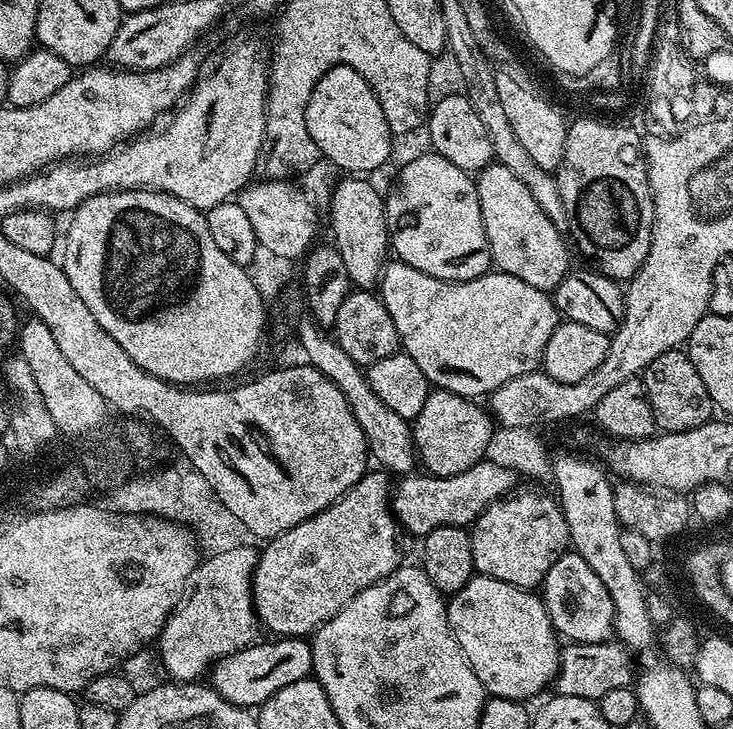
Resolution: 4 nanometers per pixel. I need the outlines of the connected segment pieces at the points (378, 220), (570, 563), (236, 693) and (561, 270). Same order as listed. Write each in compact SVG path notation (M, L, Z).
M356 174L337 179L327 201L328 216L332 219L331 239L338 254L342 254L346 274L350 274L353 285L360 290L371 289L379 281L390 256L388 219L384 213L385 197L382 192L380 196L379 190L368 180L371 179L361 178Z
M563 552L558 562L550 566L542 585L542 599L552 624L565 641L585 644L613 639L616 631L614 602L610 594L606 594L606 586L598 579L598 574L590 570L590 562L576 552Z
M276 638L273 644L257 642L241 652L222 656L210 669L211 688L232 704L249 710L268 701L282 686L312 676L312 646L304 638Z
M490 163L479 172L475 181L492 264L501 272L522 278L522 282L530 282L530 286L551 293L570 271L570 244L565 233L546 218L542 206L534 202L534 194L530 194L526 185L514 178L506 166Z

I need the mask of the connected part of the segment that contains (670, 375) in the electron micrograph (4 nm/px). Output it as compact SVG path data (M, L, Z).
M671 348L658 354L658 358L644 368L642 379L650 398L650 410L654 410L656 426L661 433L694 430L713 419L710 390L706 390L698 370L694 370L694 362L690 362L687 351Z

